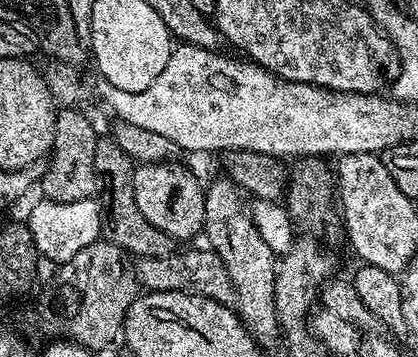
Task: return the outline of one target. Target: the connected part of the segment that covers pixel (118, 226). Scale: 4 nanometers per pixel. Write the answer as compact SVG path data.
M101 138L97 141L97 150L93 159L96 175L109 180L109 208L107 204L107 219L103 224L104 239L113 243L130 257L148 258L151 256L170 256L175 250L175 241L163 230L155 230L143 214L139 214L139 206L135 204L133 189L133 169L135 162L118 146L112 138Z

